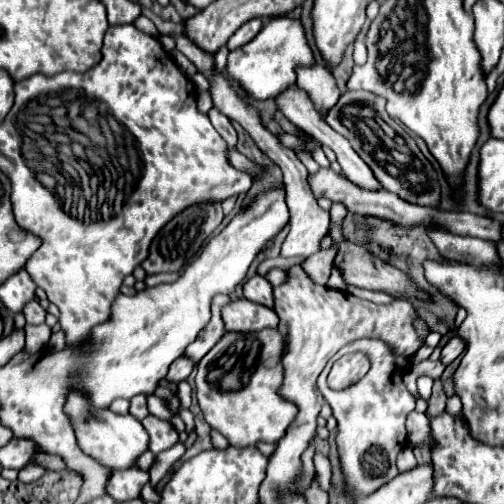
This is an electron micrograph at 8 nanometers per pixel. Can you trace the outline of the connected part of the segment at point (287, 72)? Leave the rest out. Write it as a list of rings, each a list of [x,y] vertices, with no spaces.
[[[272,18],[264,24],[254,40],[244,44],[238,50],[232,50],[228,56],[228,74],[242,84],[242,88],[256,100],[274,98],[288,84],[296,84],[296,68],[298,66],[312,66],[314,54],[306,42],[304,24],[300,18]]]

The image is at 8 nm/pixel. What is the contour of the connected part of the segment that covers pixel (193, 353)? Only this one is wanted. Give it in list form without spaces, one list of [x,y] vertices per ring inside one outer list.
[[[218,294],[214,300],[212,300],[212,320],[206,324],[206,328],[198,334],[198,338],[186,348],[184,356],[188,356],[190,360],[198,362],[218,340],[220,336],[224,334],[224,322],[222,322],[222,316],[220,316],[220,310],[222,306],[226,306],[230,302],[230,296],[224,296],[224,294]]]

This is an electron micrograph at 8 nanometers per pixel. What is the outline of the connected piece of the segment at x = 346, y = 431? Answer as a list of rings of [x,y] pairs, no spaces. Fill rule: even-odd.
[[[360,338],[352,344],[346,344],[336,352],[336,358],[326,364],[322,374],[318,376],[318,388],[326,402],[332,406],[332,414],[338,420],[336,432],[336,446],[338,446],[338,460],[344,474],[344,480],[354,496],[366,496],[378,490],[382,484],[392,480],[396,468],[396,456],[406,446],[406,416],[414,410],[416,398],[408,392],[402,376],[408,368],[398,366],[396,354],[388,348],[388,344],[372,338]],[[348,352],[364,352],[372,366],[364,378],[344,390],[332,390],[326,384],[326,376],[332,364],[340,358],[338,354]]]

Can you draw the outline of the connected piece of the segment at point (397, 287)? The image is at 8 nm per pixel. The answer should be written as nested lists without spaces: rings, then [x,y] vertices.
[[[326,236],[326,238],[320,242],[320,248],[322,248],[322,250],[328,250],[328,248],[332,248],[332,246],[338,248],[332,266],[336,266],[336,268],[340,270],[340,274],[342,274],[342,278],[344,278],[346,284],[356,286],[356,288],[364,288],[364,290],[382,290],[382,292],[388,292],[388,294],[392,294],[392,296],[396,296],[396,298],[406,298],[406,296],[424,298],[424,292],[418,290],[412,282],[408,282],[408,278],[406,278],[400,270],[396,270],[396,268],[392,268],[390,264],[382,262],[380,258],[372,256],[366,248],[356,246],[356,244],[348,242],[348,240],[342,240],[340,244],[334,244],[334,240],[332,240],[330,236]]]

